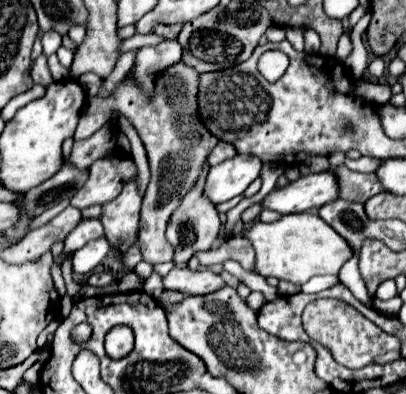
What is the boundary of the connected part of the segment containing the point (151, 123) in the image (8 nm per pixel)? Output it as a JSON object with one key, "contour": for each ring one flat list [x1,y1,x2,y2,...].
{"contour":[[184,62,172,66,156,80,156,96,152,100,144,100,144,92,132,84,132,80,124,78,124,82,116,88,114,96,108,100,88,98,82,116,74,134,74,140,90,138,96,130,104,128,110,120,112,112,122,112,130,124,138,130,138,136,146,144,148,162,150,162,150,182,146,188,146,202,140,216,140,230,136,244,140,246,142,260,150,264,170,262,172,246,166,242,166,224,172,212,180,206,184,194,194,188,198,176,206,164,208,152,218,144,218,140,200,124,196,116,196,88,198,88,198,72,188,68]]}

